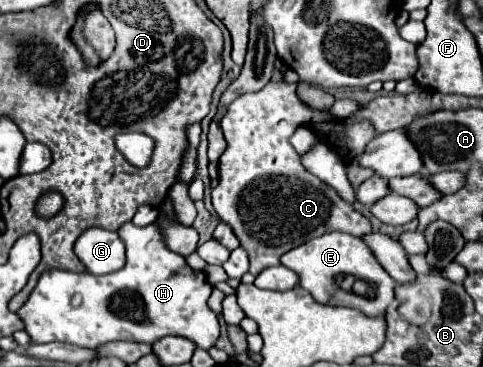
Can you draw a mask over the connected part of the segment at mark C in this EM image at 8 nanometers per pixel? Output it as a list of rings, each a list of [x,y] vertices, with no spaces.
[[[269,81],[261,91],[237,97],[223,121],[221,129],[227,139],[227,149],[221,155],[221,179],[213,189],[213,207],[221,221],[229,223],[249,253],[251,275],[259,275],[271,265],[279,265],[279,257],[289,249],[319,237],[329,231],[343,231],[363,237],[371,231],[371,223],[353,205],[345,203],[333,187],[313,177],[299,161],[299,155],[289,143],[297,127],[313,127],[321,139],[337,147],[337,153],[349,153],[353,185],[361,185],[373,175],[373,169],[357,165],[357,157],[365,145],[377,135],[371,121],[341,123],[329,111],[309,109],[299,101],[295,83]]]

